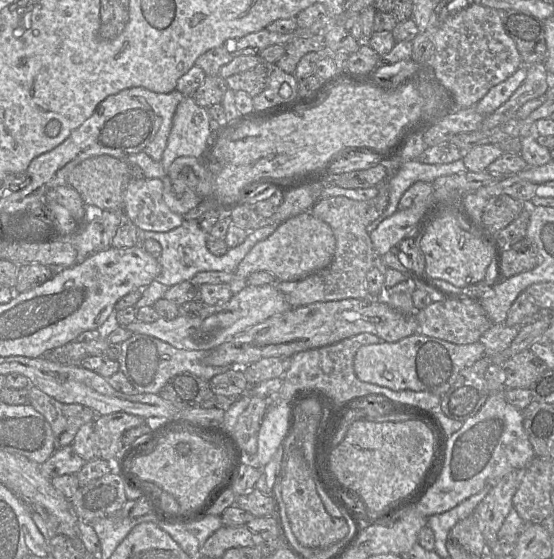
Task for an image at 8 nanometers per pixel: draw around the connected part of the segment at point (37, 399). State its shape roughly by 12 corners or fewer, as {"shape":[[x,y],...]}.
{"shape":[[32,384],[28,402],[50,424],[55,449],[72,444],[97,417]]}

